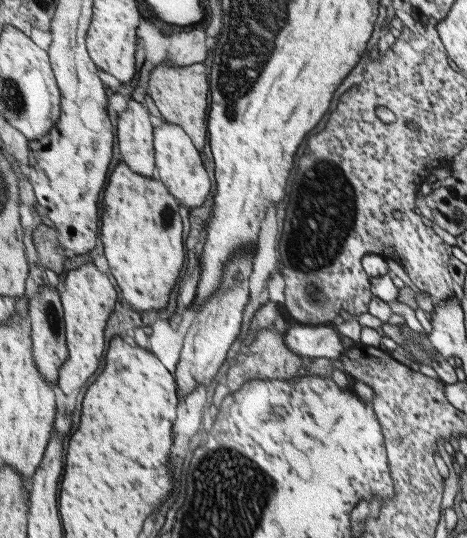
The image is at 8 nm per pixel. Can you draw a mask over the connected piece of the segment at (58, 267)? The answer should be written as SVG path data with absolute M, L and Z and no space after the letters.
M41 222L34 231L33 238L40 257L40 266L52 269L59 275L68 271L66 263L69 257L68 249L62 244L58 233L56 227Z

